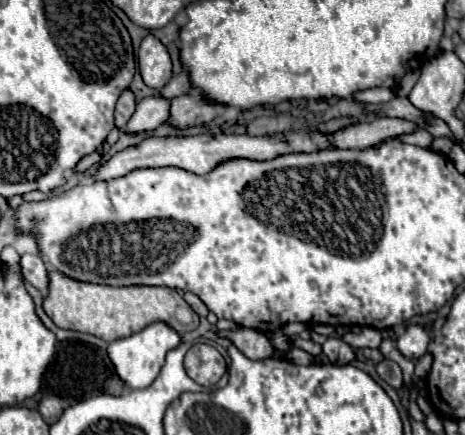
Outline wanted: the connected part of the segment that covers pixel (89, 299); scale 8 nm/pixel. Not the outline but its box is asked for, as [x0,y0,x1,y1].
[44,271,200,343]

